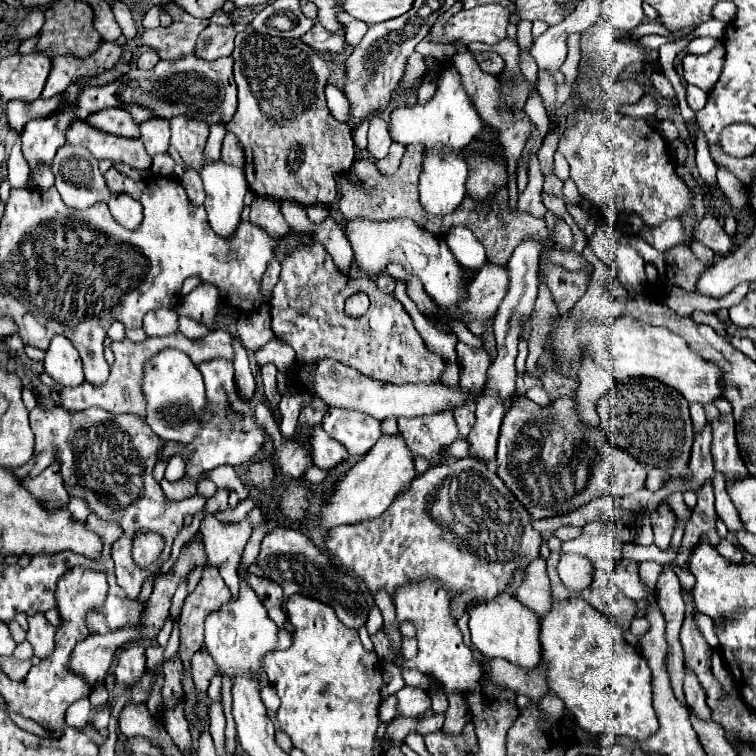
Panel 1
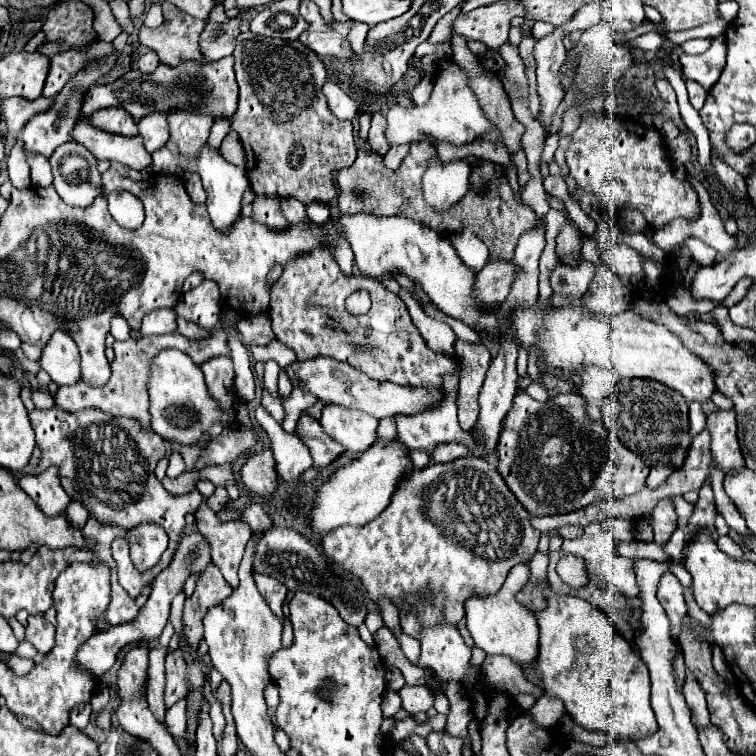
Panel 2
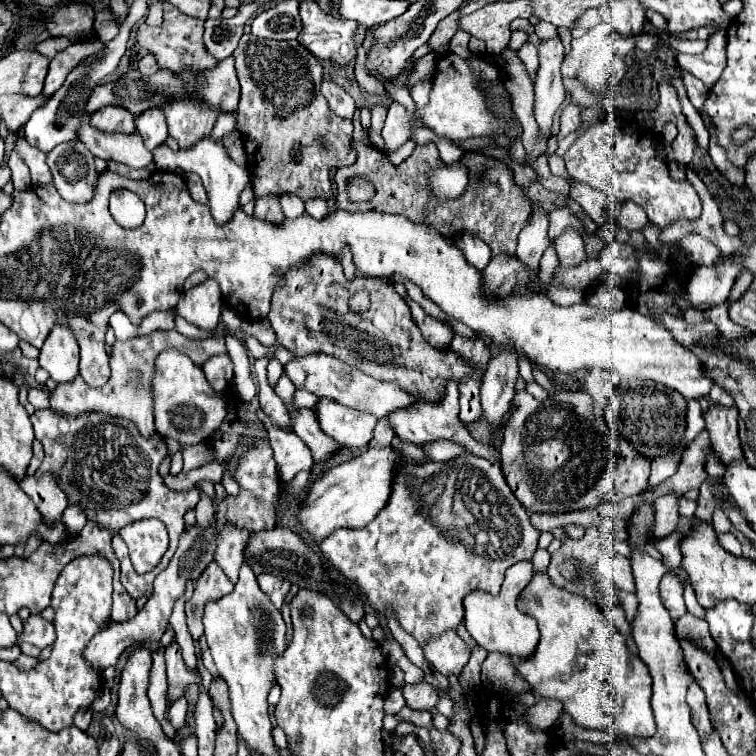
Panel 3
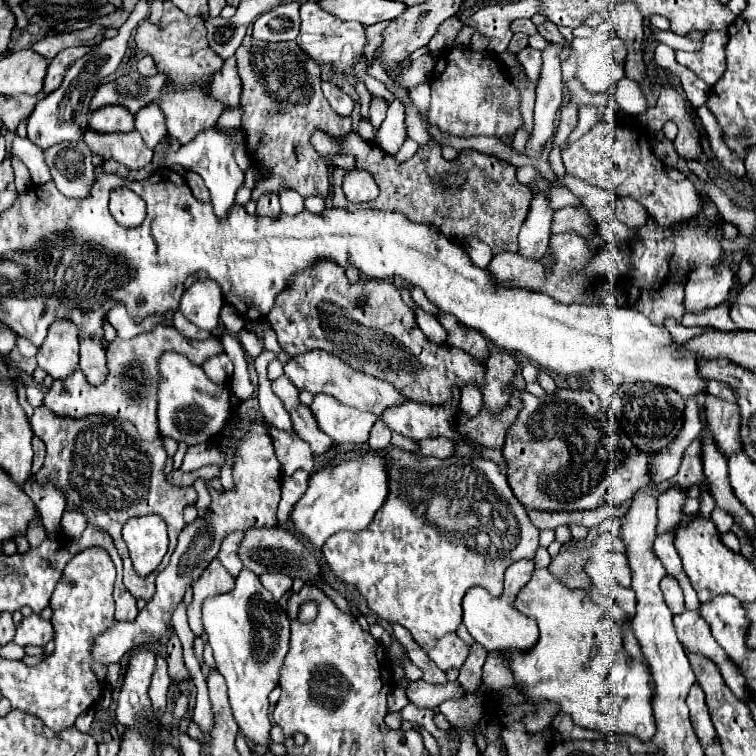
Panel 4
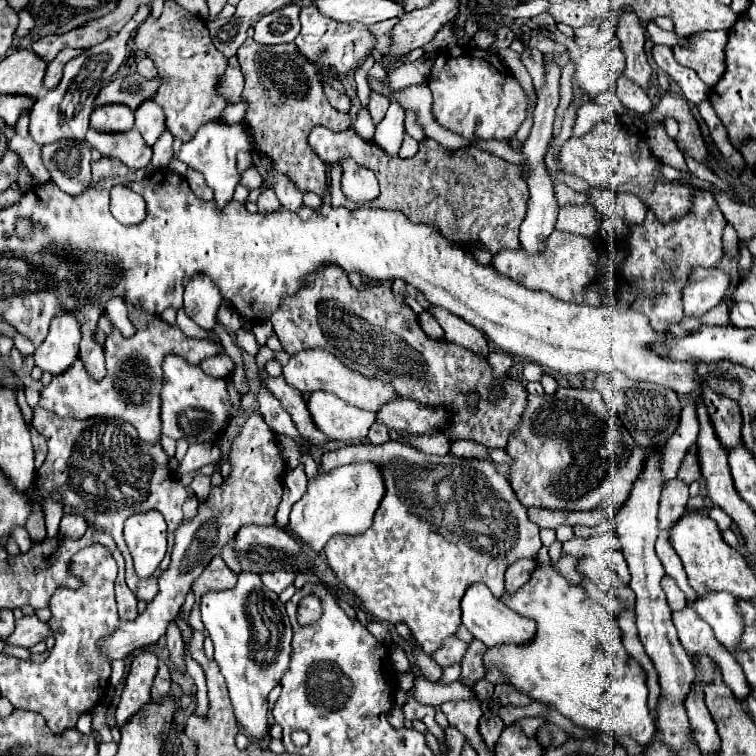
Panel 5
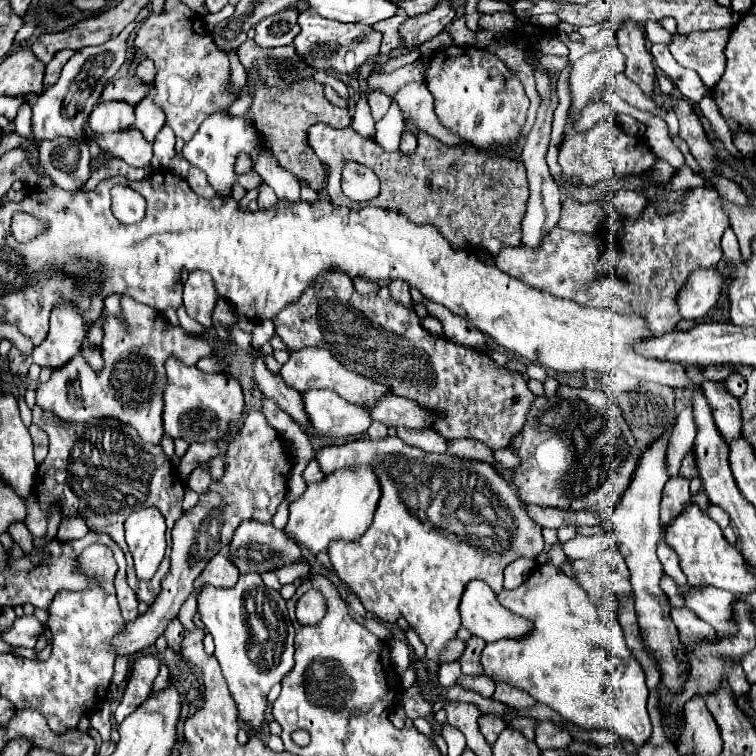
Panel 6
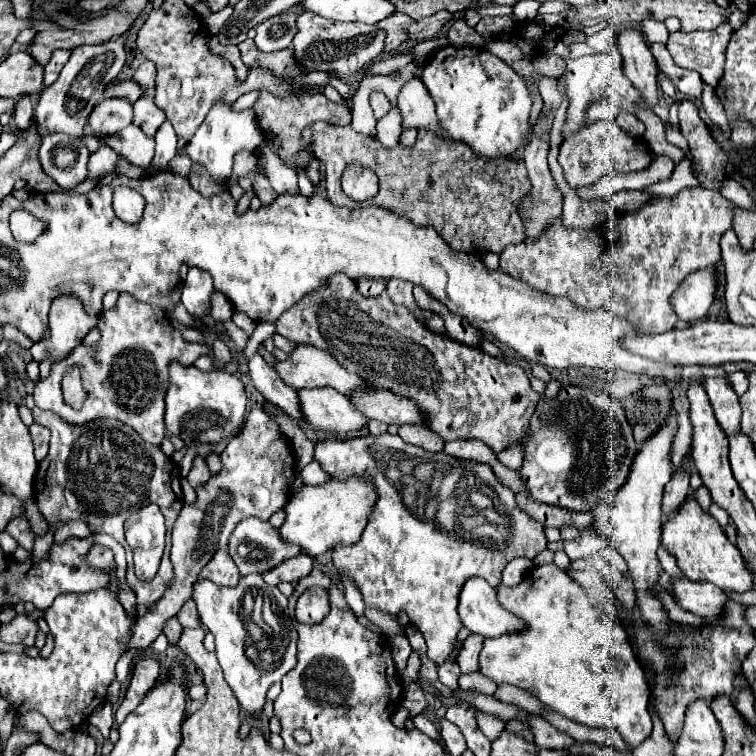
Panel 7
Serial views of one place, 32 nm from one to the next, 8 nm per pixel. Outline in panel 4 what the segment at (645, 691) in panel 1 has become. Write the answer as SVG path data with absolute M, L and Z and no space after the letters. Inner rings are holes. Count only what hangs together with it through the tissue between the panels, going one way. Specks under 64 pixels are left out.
M548 568L534 570L532 580L520 590L516 598L516 608L534 618L540 628L540 638L536 648L524 656L516 656L516 652L508 652L508 662L512 664L512 674L516 682L522 686L522 692L532 696L534 700L550 700L558 702L564 714L570 714L574 724L582 728L590 728L603 734L630 735L650 740L656 734L656 724L652 716L652 690L650 690L650 672L642 660L634 660L626 654L622 632L614 626L612 620L606 618L604 608L594 604L582 590L568 590L560 584Z

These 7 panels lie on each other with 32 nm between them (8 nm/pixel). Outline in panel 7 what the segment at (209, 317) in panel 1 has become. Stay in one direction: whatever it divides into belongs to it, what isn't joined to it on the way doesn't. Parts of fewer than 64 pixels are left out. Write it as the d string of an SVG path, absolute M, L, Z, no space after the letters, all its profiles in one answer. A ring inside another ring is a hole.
M190 268L186 282L182 286L182 304L186 306L188 314L200 320L202 324L206 324L206 316L210 312L212 292L214 292L212 276L208 276L208 272L204 270Z

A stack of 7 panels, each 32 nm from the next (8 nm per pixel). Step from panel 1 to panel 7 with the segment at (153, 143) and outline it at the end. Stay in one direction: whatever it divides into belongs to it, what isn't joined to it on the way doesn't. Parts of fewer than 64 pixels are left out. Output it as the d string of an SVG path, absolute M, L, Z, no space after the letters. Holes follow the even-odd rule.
M144 94L136 104L134 104L134 124L144 130L144 134L154 136L156 130L162 126L166 120L164 112L154 104L152 94Z

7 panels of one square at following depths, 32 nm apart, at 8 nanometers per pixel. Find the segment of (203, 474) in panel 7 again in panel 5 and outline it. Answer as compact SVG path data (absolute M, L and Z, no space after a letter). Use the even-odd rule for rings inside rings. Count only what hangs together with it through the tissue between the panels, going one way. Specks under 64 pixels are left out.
M198 474L198 476L192 480L190 488L196 492L196 496L198 496L198 504L202 504L202 502L210 496L210 488L212 488L212 486L210 486L210 478Z

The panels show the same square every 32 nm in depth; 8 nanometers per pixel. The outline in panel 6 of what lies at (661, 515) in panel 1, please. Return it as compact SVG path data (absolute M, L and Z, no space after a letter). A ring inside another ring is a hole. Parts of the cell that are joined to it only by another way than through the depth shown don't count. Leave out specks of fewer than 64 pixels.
M676 476L670 478L664 486L662 492L662 504L660 504L660 526L666 528L666 524L678 516L680 510L684 510L684 504L690 500L690 490L688 490L688 480Z

